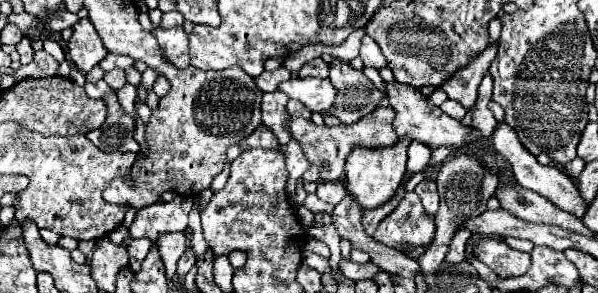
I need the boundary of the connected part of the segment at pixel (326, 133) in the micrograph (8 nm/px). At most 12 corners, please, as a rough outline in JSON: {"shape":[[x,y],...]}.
{"shape":[[378,107],[352,125],[316,127],[292,119],[320,179],[338,181],[354,147],[398,143],[396,111]]}

